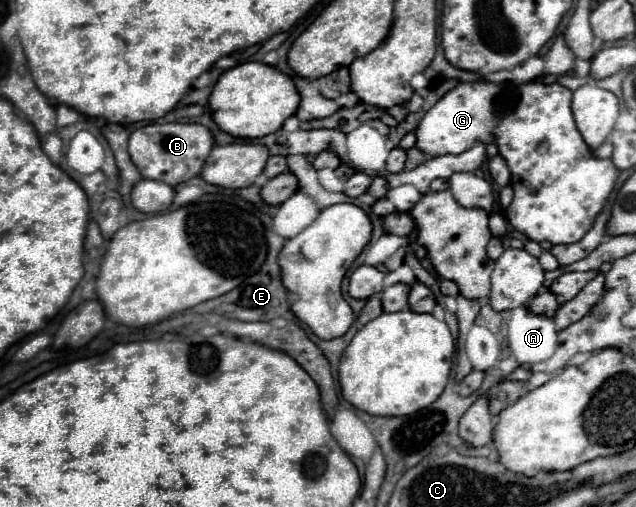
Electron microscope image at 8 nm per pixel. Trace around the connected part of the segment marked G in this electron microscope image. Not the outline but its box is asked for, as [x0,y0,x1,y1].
[416,80,620,244]

